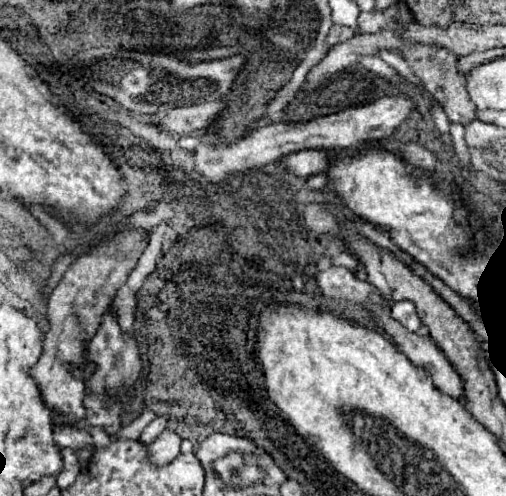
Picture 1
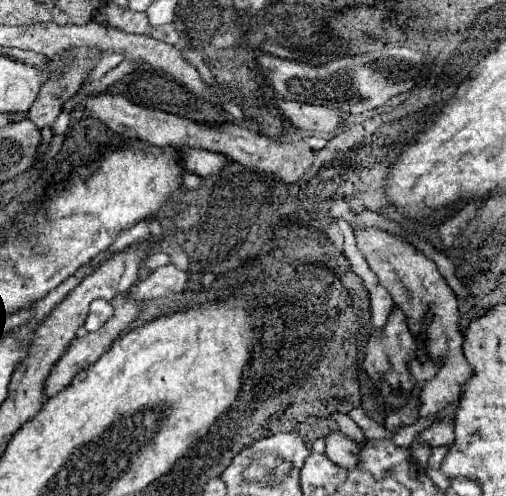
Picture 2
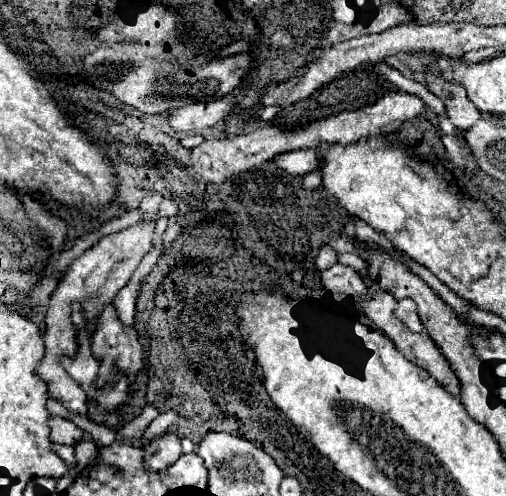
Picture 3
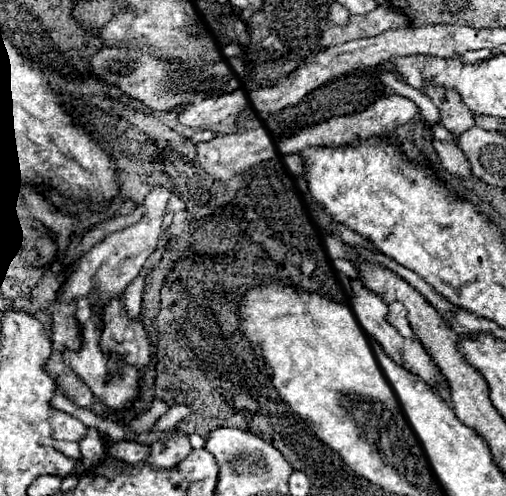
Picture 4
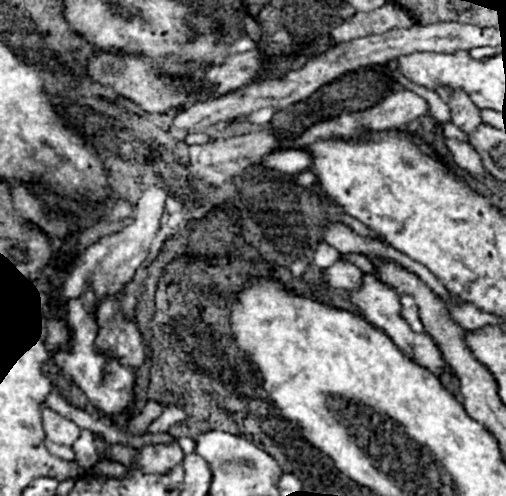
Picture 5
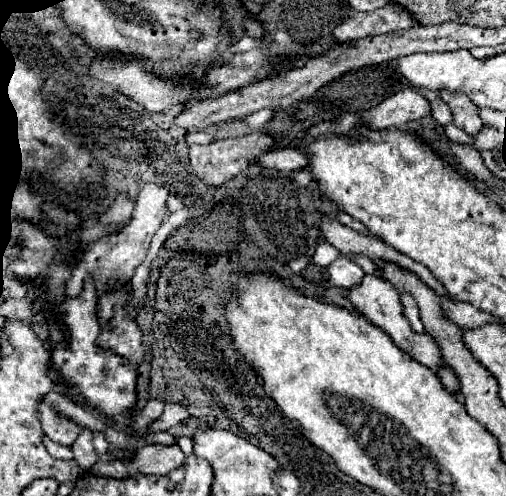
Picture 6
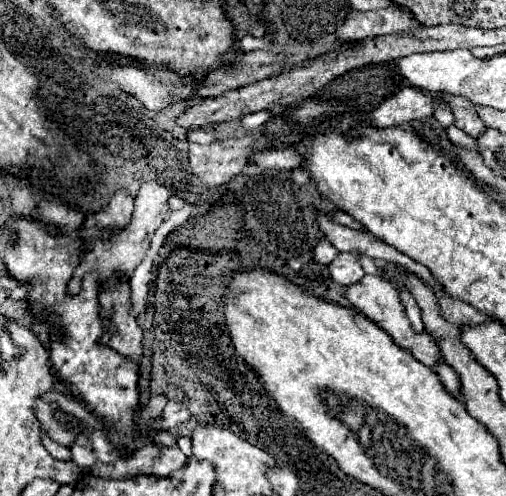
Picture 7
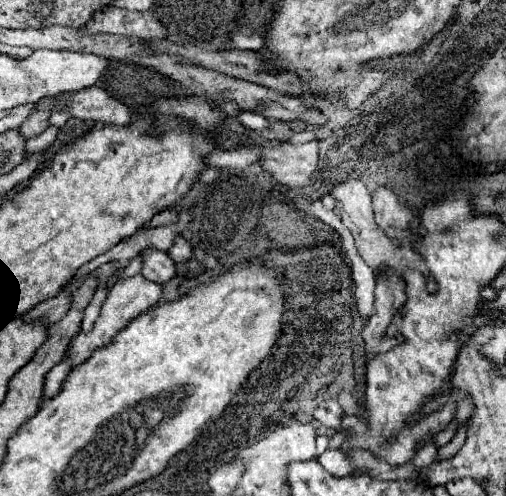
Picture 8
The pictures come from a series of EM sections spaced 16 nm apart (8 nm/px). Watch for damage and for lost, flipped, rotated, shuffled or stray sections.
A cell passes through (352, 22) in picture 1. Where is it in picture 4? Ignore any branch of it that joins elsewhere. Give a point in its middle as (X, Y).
(338, 15)

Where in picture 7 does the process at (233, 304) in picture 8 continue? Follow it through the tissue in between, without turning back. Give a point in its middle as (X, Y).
(390, 423)

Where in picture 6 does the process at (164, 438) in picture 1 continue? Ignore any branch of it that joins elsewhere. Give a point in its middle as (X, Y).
(150, 459)

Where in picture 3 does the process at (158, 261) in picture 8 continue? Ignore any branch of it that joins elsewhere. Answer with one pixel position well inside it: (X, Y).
(339, 280)

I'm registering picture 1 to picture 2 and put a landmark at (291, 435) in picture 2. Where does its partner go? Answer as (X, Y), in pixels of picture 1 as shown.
(214, 435)

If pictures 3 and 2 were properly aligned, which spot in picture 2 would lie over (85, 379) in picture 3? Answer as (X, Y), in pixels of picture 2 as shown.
(420, 379)

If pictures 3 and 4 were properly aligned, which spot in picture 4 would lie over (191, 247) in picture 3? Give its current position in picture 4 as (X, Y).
(196, 244)

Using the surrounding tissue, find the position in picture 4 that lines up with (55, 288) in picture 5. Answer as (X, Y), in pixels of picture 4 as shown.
(62, 285)

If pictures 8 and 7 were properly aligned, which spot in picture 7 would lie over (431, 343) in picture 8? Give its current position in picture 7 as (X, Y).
(74, 343)

